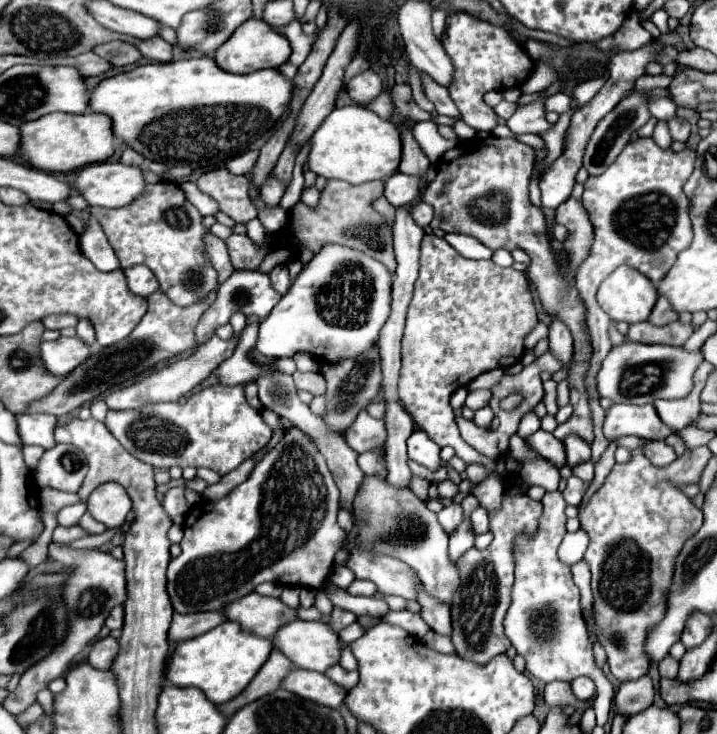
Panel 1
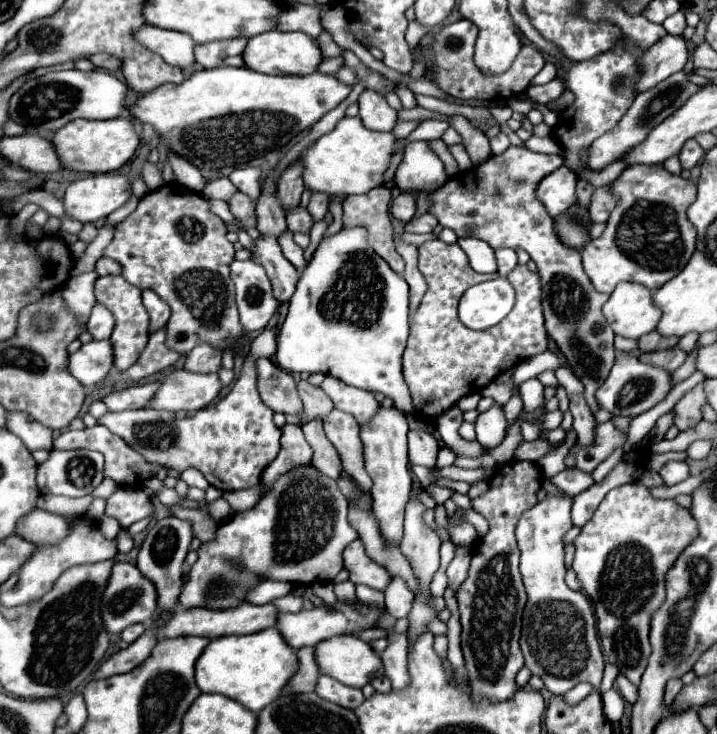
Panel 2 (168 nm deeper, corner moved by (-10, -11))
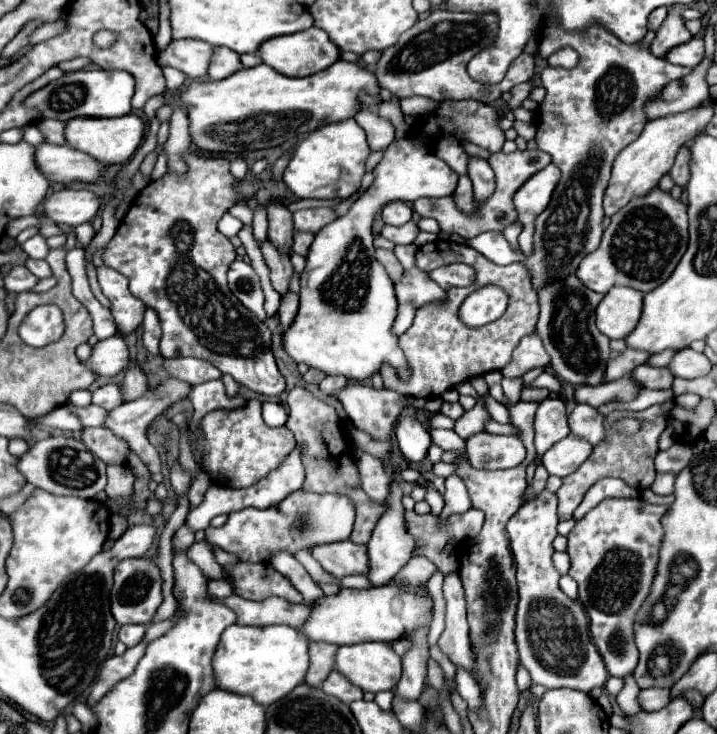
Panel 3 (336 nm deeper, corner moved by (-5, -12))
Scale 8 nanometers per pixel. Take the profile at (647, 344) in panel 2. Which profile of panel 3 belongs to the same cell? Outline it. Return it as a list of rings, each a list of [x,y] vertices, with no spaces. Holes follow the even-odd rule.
[[[626,348],[622,354],[618,354],[614,360],[608,362],[608,370],[606,370],[606,378],[604,380],[616,380],[616,378],[632,372],[638,364],[644,364],[648,358],[650,358],[648,352]]]

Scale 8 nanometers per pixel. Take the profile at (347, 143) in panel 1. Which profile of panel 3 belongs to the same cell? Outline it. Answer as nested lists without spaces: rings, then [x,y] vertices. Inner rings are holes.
[[[354,118],[332,122],[314,130],[296,148],[284,170],[284,182],[298,198],[348,198],[360,188],[370,154],[372,150],[366,142],[366,132]]]

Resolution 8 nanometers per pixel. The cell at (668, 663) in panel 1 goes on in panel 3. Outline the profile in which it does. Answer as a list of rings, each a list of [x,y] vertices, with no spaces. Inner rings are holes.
[[[648,688],[640,692],[640,706],[646,712],[654,712],[664,708],[672,700],[672,690],[670,688]]]

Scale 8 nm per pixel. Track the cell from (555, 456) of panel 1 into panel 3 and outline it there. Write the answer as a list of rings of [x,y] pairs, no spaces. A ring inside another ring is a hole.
[[[488,432],[476,434],[466,440],[466,454],[474,468],[498,470],[514,468],[526,456],[522,440],[516,436],[494,436]]]

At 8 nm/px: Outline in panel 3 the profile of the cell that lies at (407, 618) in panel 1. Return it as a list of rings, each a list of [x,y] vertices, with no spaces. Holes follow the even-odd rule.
[[[456,668],[456,690],[468,702],[468,708],[474,710],[480,706],[480,690],[478,690],[472,674],[462,668]]]

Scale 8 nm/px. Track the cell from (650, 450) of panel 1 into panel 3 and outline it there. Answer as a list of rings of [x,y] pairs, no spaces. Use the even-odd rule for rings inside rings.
[[[672,472],[656,474],[650,490],[652,490],[654,494],[662,494],[662,496],[672,494],[672,492],[674,492],[674,480],[676,480],[676,474],[672,474]]]

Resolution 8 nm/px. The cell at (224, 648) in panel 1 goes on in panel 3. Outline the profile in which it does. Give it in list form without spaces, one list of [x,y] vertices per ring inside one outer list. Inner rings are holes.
[[[228,626],[212,658],[216,688],[250,696],[256,704],[268,706],[286,696],[304,680],[308,670],[308,640],[290,626]]]

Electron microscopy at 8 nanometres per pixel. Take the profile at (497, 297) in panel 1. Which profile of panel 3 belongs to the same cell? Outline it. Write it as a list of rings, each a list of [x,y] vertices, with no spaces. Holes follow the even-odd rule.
[[[436,240],[432,244],[424,244],[416,254],[418,268],[426,272],[432,272],[434,268],[446,266],[452,262],[470,264],[476,270],[474,284],[468,287],[452,287],[446,292],[446,300],[442,300],[442,304],[424,304],[422,308],[416,310],[414,324],[400,336],[400,348],[404,350],[404,356],[410,366],[408,380],[402,380],[392,366],[384,366],[380,372],[384,378],[384,386],[404,396],[440,398],[446,390],[452,390],[460,382],[466,382],[474,376],[484,376],[486,372],[492,372],[492,370],[502,370],[508,364],[512,350],[520,344],[522,336],[536,332],[536,322],[540,312],[538,296],[536,296],[536,290],[532,288],[530,272],[528,268],[524,268],[524,264],[516,262],[508,266],[498,266],[486,260],[474,248],[466,244],[456,244],[450,240]],[[486,284],[502,286],[508,292],[510,296],[508,310],[502,318],[498,318],[492,324],[486,324],[480,328],[466,328],[460,322],[459,307],[468,295]]]

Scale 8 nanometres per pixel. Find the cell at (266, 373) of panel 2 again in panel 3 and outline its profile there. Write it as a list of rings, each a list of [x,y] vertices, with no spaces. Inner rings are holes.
[[[188,152],[184,156],[188,172],[184,176],[166,172],[160,180],[152,180],[136,194],[128,214],[122,218],[114,238],[104,248],[102,260],[130,280],[130,292],[148,308],[154,308],[162,324],[160,354],[164,358],[196,356],[210,360],[222,374],[230,374],[238,384],[276,398],[286,390],[286,380],[276,368],[270,350],[270,330],[254,314],[250,314],[230,292],[226,272],[236,258],[230,240],[218,232],[216,224],[224,212],[238,200],[234,194],[236,178],[230,174],[230,162],[224,158],[206,158]]]

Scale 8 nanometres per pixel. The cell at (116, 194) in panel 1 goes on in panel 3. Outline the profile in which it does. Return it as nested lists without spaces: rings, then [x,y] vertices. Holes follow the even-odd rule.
[[[60,190],[44,200],[44,214],[56,224],[80,226],[92,222],[102,198],[92,190]]]

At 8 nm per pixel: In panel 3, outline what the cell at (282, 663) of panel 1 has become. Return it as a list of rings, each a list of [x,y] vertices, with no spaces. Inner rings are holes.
[[[310,642],[308,654],[310,654],[310,666],[304,676],[304,684],[310,684],[312,688],[318,688],[322,680],[332,672],[334,668],[334,652],[338,646],[326,644],[326,642]]]

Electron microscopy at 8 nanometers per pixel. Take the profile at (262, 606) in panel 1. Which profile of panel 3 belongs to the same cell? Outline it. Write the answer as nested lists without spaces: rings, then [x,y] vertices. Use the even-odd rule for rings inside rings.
[[[394,584],[370,588],[370,590],[350,590],[342,588],[336,596],[324,596],[312,606],[308,620],[298,628],[302,636],[310,642],[324,640],[328,644],[360,644],[360,642],[388,642],[410,634],[416,626],[426,626],[432,620],[432,600],[430,596],[414,596],[416,586],[410,590],[398,590]]]

